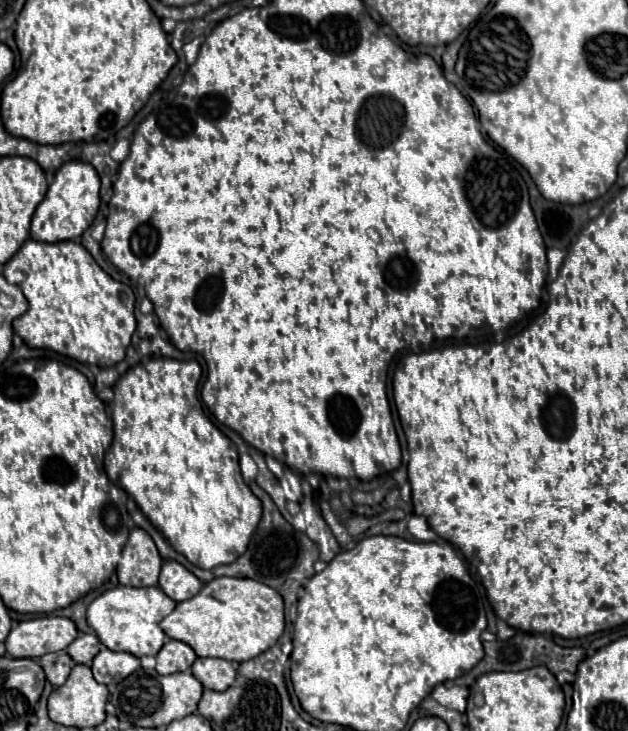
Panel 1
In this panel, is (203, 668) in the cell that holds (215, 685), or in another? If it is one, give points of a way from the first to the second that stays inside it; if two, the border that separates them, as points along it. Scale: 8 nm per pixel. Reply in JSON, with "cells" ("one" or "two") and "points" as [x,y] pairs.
{"cells":"one","points":[[205,678]]}

